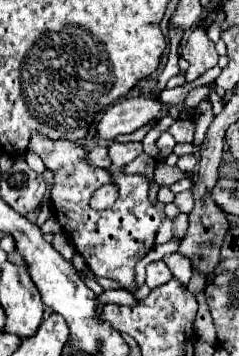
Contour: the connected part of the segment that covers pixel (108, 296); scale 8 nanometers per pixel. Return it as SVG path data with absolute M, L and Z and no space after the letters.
M124 289L105 290L97 296L99 303L114 303L118 305L134 306L139 302L132 294Z

